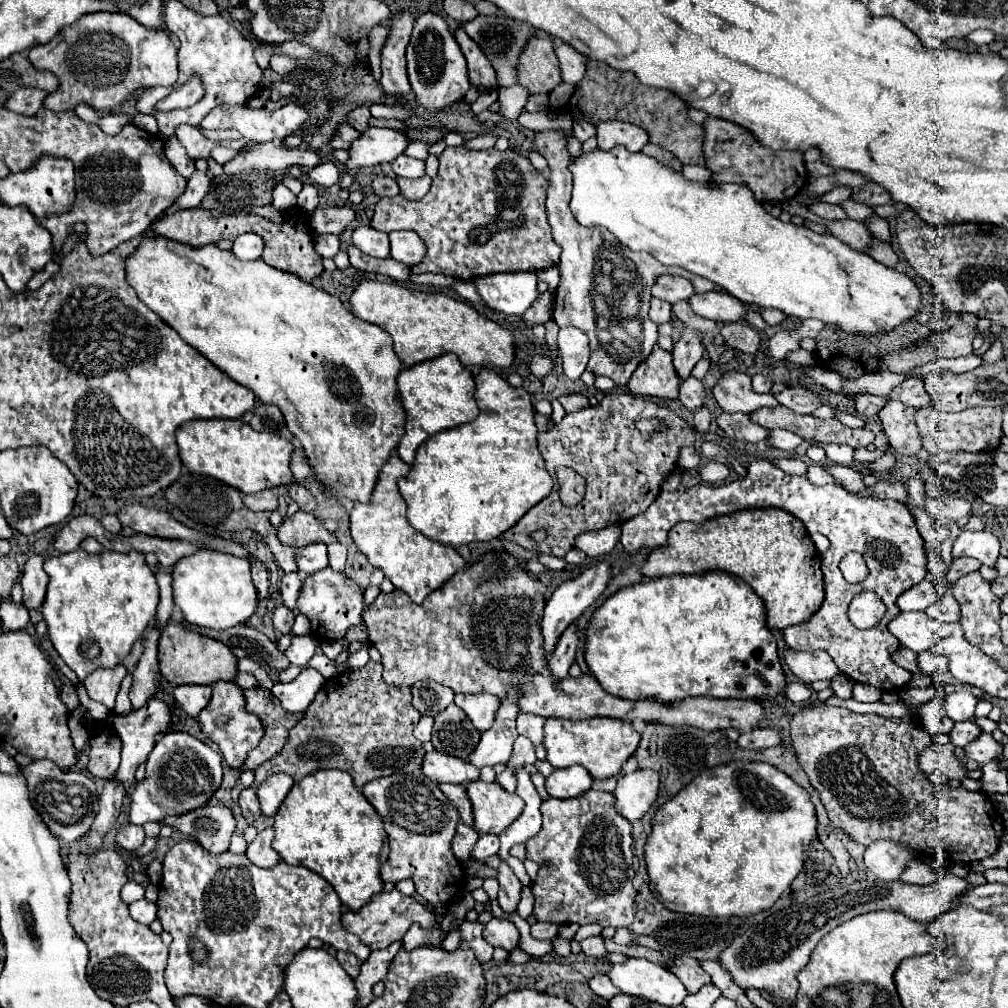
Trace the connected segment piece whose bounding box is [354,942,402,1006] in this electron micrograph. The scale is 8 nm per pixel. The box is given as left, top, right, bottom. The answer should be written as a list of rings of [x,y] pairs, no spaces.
[[[396,942],[380,952],[370,952],[370,958],[362,964],[360,974],[354,980],[360,992],[360,1006],[366,1006],[372,1002],[372,986],[386,978],[388,966],[400,948],[402,948],[402,942]]]

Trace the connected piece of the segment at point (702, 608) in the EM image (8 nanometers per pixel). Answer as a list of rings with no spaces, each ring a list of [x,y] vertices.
[[[724,572],[664,576],[620,588],[592,614],[586,628],[584,660],[602,688],[618,698],[654,698],[660,702],[688,696],[766,700],[786,686],[776,640],[768,640],[768,636],[772,632],[766,626],[766,608],[744,580]]]

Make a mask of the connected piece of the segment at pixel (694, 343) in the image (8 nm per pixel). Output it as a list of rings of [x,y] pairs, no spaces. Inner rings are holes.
[[[680,300],[676,304],[672,304],[672,312],[678,320],[684,322],[684,332],[680,336],[680,340],[674,344],[672,356],[674,356],[674,368],[676,372],[684,378],[690,376],[694,364],[702,358],[704,354],[704,346],[702,346],[702,334],[712,332],[716,328],[716,322],[696,316],[690,308],[686,300]]]

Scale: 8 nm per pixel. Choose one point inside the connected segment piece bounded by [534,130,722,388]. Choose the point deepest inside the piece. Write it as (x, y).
(594, 266)

